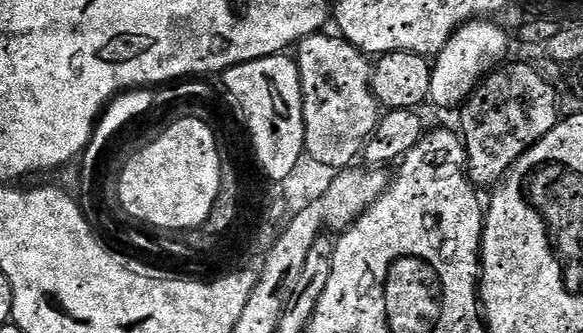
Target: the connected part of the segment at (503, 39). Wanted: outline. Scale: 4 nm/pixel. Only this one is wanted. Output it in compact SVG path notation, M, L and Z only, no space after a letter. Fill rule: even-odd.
M485 17L470 19L468 23L457 28L445 48L435 56L429 90L429 99L432 102L445 107L452 99L468 99L477 90L478 83L506 58L504 55L509 51L509 35L499 24L493 22L497 21L490 21Z

